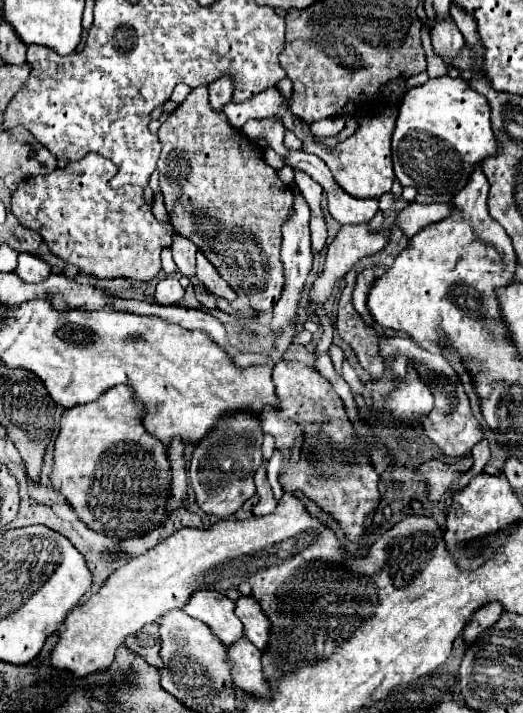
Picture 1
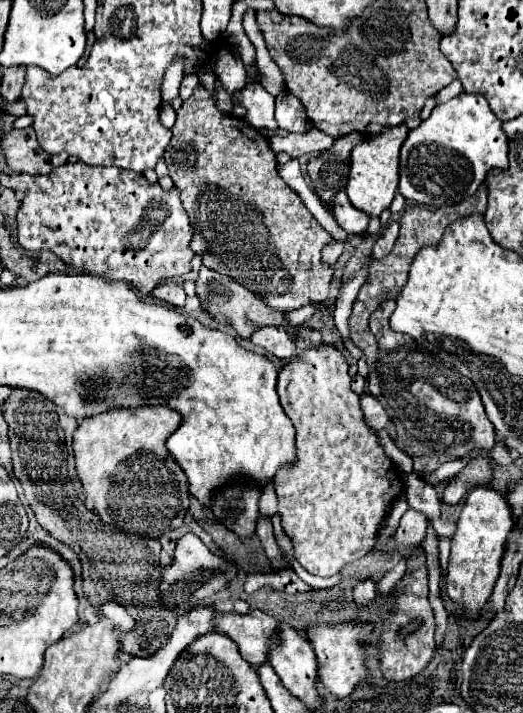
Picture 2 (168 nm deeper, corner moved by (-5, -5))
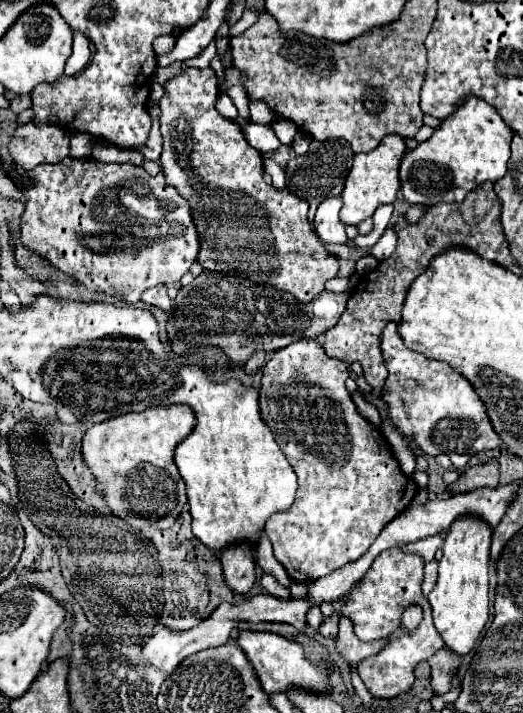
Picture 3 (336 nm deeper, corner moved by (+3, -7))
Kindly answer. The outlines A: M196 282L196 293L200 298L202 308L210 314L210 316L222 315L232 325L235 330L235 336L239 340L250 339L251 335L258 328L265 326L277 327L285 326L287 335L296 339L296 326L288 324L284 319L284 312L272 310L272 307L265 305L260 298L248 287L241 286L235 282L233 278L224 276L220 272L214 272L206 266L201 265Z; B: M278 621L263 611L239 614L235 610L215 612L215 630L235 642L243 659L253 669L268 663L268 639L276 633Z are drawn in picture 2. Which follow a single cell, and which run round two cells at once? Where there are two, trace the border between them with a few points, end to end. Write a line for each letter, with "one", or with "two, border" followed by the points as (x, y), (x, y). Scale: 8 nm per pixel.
A: one
B: one

